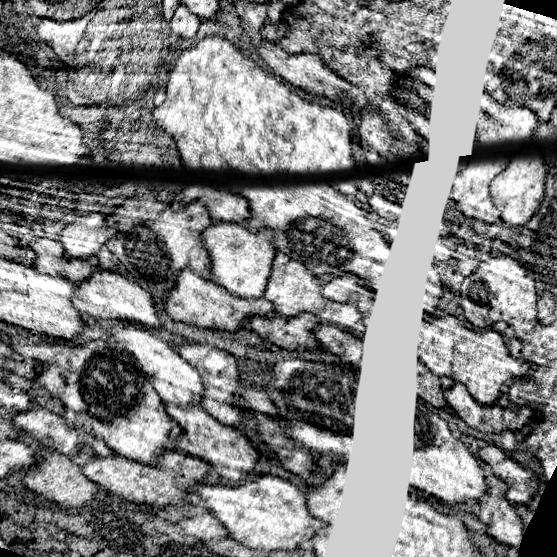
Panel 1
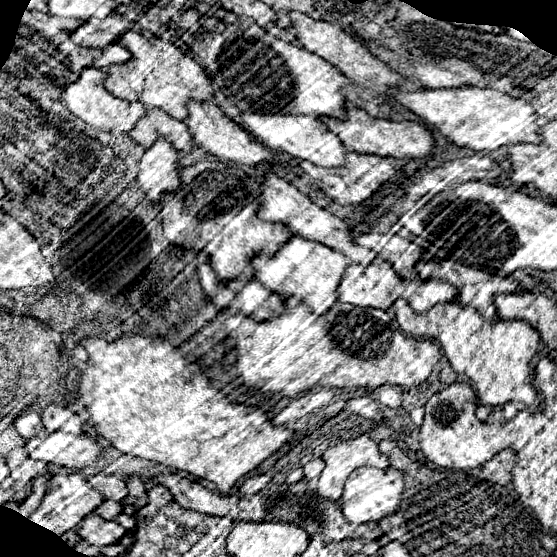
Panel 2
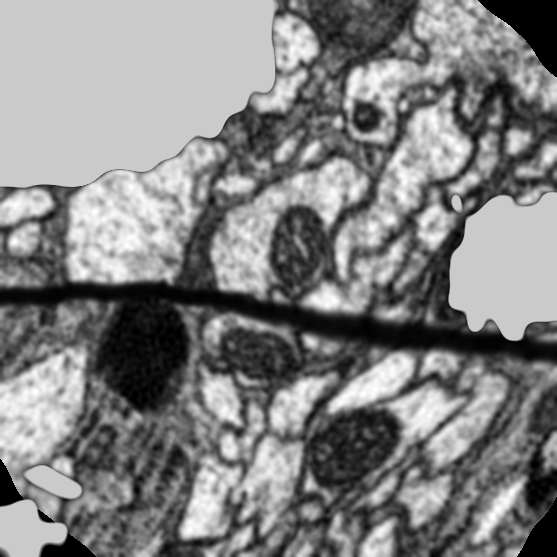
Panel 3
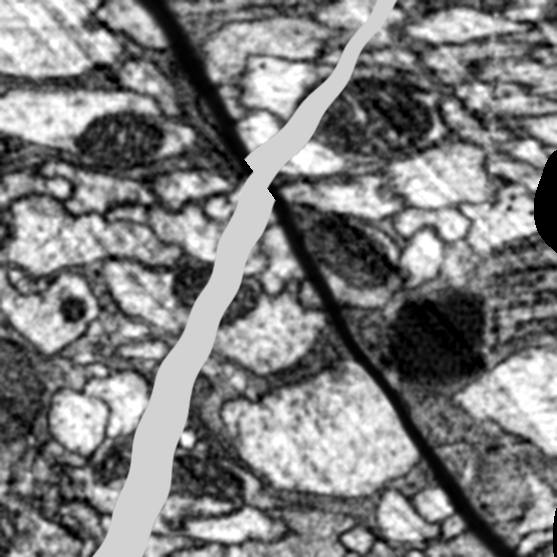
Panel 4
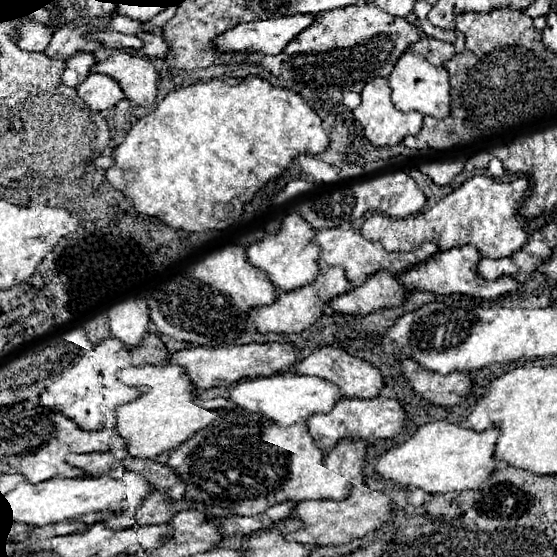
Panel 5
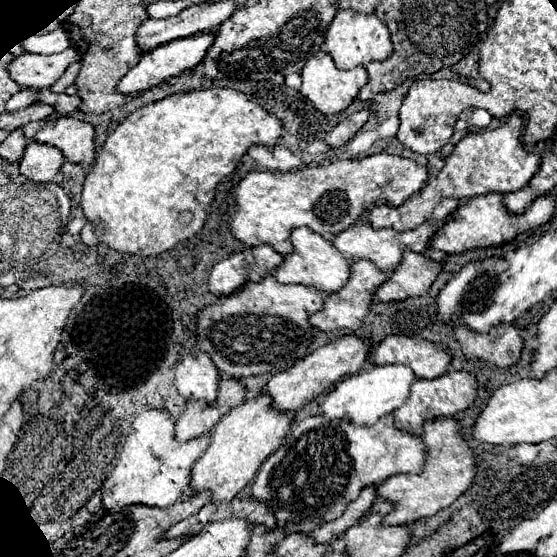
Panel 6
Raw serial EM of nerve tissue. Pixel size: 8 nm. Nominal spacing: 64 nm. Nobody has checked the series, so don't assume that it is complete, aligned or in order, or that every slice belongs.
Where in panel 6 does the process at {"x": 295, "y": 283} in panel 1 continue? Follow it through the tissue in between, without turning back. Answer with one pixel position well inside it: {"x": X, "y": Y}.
{"x": 383, "y": 247}

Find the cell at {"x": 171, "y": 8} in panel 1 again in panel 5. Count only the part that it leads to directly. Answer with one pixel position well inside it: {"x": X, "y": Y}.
{"x": 78, "y": 66}

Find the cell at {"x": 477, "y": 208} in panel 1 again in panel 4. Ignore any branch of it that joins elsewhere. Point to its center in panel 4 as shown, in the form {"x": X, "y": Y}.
{"x": 126, "y": 393}

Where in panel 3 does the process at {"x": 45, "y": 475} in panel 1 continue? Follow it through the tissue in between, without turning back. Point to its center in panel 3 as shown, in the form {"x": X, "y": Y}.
{"x": 421, "y": 498}

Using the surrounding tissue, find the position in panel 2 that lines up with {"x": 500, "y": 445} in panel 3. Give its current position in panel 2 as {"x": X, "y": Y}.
{"x": 374, "y": 24}

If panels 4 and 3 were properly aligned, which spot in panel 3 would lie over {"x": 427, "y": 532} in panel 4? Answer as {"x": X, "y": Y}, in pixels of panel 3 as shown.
{"x": 5, "y": 209}

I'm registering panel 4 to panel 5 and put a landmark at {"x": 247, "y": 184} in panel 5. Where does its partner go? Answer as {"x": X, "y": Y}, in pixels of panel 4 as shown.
{"x": 308, "y": 388}

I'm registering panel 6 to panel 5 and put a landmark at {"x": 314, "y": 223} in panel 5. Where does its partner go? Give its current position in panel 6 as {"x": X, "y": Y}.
{"x": 317, "y": 235}

